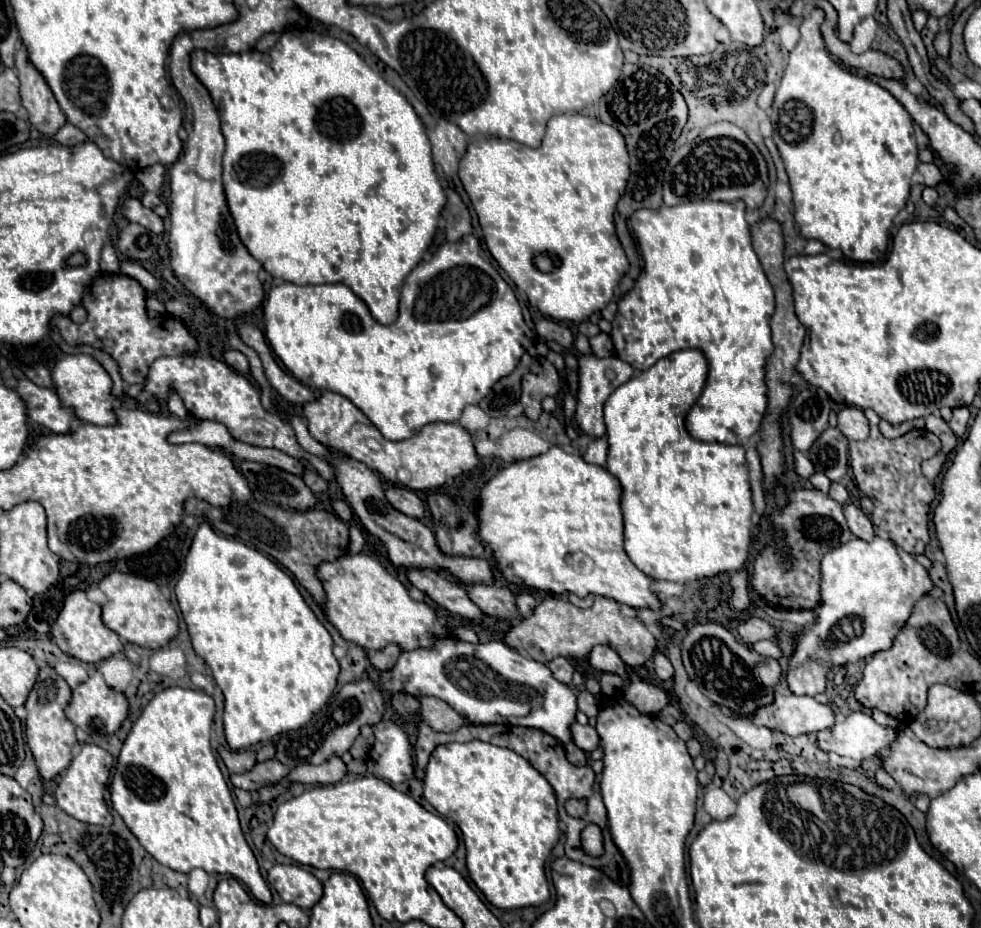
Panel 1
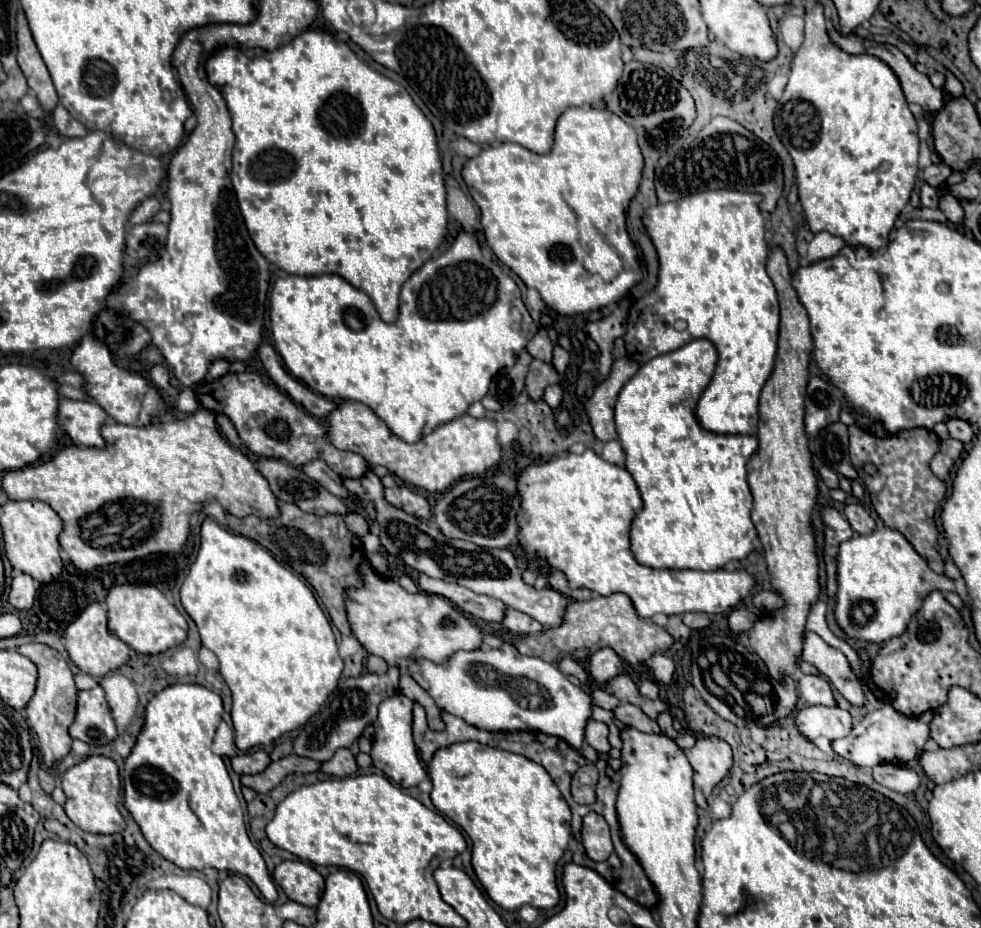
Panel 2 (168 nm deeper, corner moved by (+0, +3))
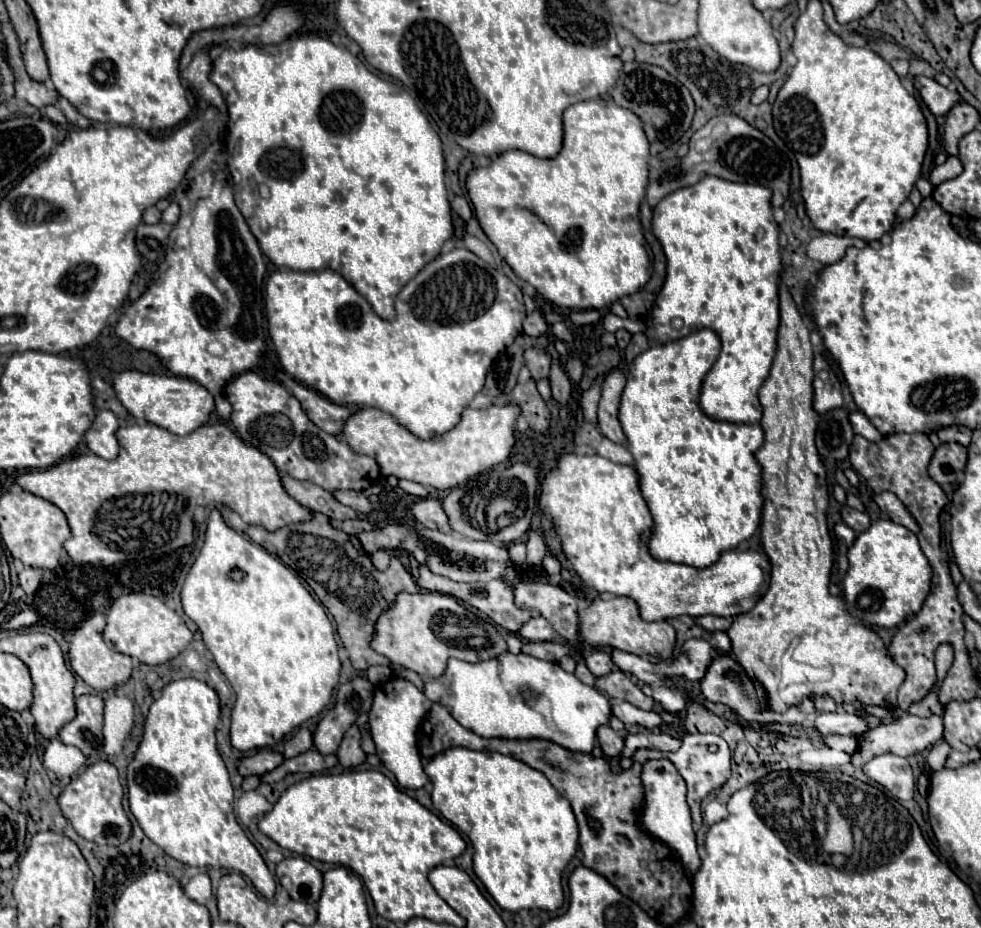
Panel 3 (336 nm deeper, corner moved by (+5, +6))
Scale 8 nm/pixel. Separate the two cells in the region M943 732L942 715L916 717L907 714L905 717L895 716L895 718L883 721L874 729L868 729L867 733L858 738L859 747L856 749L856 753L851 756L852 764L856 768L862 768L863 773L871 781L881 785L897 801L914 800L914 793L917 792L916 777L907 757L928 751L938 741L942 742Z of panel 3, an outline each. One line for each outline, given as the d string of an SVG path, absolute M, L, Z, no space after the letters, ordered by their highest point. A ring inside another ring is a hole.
M906 715L905 717L883 721L877 727L870 728L867 733L858 738L859 747L856 753L851 756L852 764L857 768L863 768L872 757L891 753L900 757L910 757L920 752L928 751L938 741L942 742L944 732L944 721L942 715L930 715L929 717L916 717Z
M887 753L872 757L863 765L863 773L897 801L914 800L916 791L916 777L906 757Z

